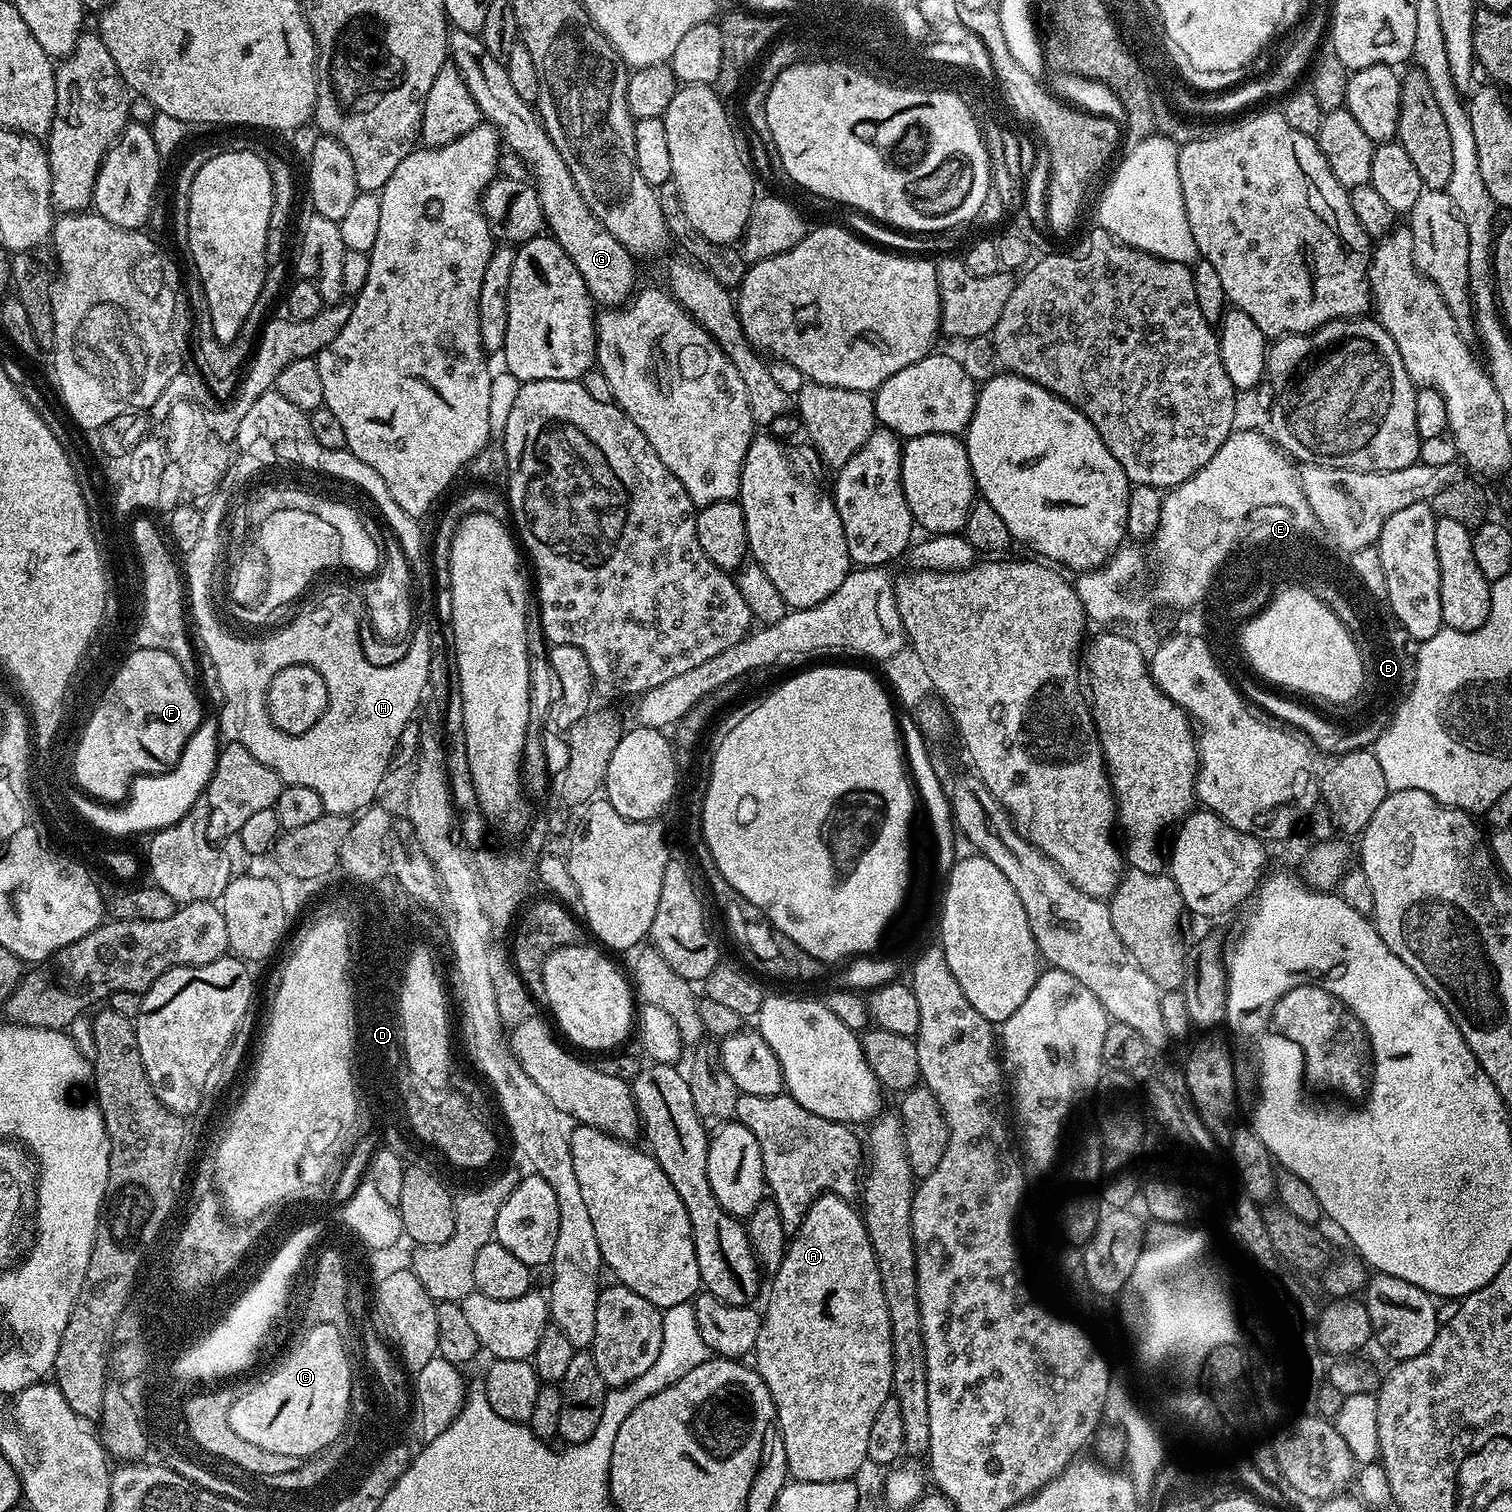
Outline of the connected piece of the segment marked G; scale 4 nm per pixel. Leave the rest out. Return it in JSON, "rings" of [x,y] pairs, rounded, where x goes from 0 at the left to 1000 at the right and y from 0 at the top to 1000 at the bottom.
{"rings":[[[297,21],[296,36],[298,42],[301,42],[302,46],[306,49],[318,77],[330,87],[331,92],[335,96],[335,100],[341,101],[347,106],[349,113],[351,116],[352,114],[354,116],[353,124],[358,134],[362,153],[365,158],[369,160],[369,163],[372,163],[372,165],[374,165],[374,171],[377,171],[377,173],[380,173],[380,176],[382,176],[382,181],[385,181],[392,199],[397,204],[409,204],[410,202],[415,200],[422,190],[422,187],[421,188],[421,173],[418,167],[414,165],[414,163],[411,163],[411,160],[409,160],[409,157],[406,157],[406,155],[403,155],[403,152],[401,152],[401,149],[398,149],[398,147],[396,147],[396,144],[393,144],[388,131],[385,131],[385,128],[380,120],[380,115],[377,115],[377,110],[374,110],[374,104],[372,104],[372,102],[369,102],[364,89],[357,81],[356,76],[353,73],[353,69],[345,67],[345,65],[341,61],[340,57],[337,57],[337,49],[335,49],[333,42],[325,38],[324,33],[321,33],[320,27],[313,21]]]}

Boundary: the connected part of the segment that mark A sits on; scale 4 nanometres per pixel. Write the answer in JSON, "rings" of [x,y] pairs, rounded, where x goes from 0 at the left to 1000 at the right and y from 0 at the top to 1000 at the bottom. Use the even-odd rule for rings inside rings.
{"rings":[[[546,788],[544,791],[540,791],[537,796],[534,798],[534,802],[532,804],[532,807],[526,815],[523,815],[522,819],[521,821],[519,831],[517,832],[517,837],[515,837],[515,840],[510,845],[511,855],[508,857],[508,863],[504,865],[504,872],[503,874],[503,879],[501,880],[501,888],[499,892],[499,904],[500,908],[505,912],[507,917],[511,923],[511,927],[513,931],[513,940],[516,945],[516,953],[519,954],[519,966],[521,968],[521,976],[524,979],[530,979],[530,980],[554,980],[555,979],[563,979],[567,975],[566,973],[569,970],[572,970],[574,962],[573,962],[573,951],[575,949],[575,942],[578,941],[578,935],[581,935],[581,933],[583,930],[583,927],[586,927],[590,923],[590,875],[587,871],[587,864],[585,862],[585,854],[582,850],[582,843],[579,839],[579,830],[577,826],[577,822],[574,821],[574,814],[571,810],[571,804],[568,801],[566,802],[563,799],[562,794],[557,791],[552,791],[551,788]]]}

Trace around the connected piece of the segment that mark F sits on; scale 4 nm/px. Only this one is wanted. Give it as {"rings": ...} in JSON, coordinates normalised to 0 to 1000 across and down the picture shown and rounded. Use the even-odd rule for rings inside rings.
{"rings":[[[110,430],[85,431],[82,435],[81,441],[79,449],[77,449],[77,452],[74,452],[68,468],[66,468],[58,481],[51,503],[53,516],[71,530],[81,530],[90,514],[103,513],[104,511],[112,510],[134,476],[132,463],[127,456],[128,450],[122,445],[120,440],[118,440],[118,437],[110,433]]]}

